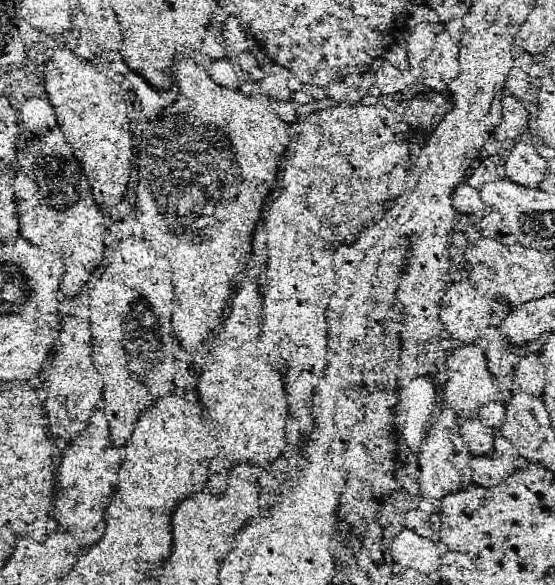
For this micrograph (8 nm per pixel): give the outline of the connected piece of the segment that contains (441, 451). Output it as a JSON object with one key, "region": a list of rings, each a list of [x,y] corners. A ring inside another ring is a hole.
{"region":[[[437,415],[435,429],[431,431],[429,439],[423,443],[417,455],[417,463],[421,467],[417,481],[419,481],[423,495],[437,507],[439,499],[445,493],[459,491],[459,487],[463,487],[471,479],[469,461],[471,461],[471,453],[459,435],[459,417],[457,415]]]}

